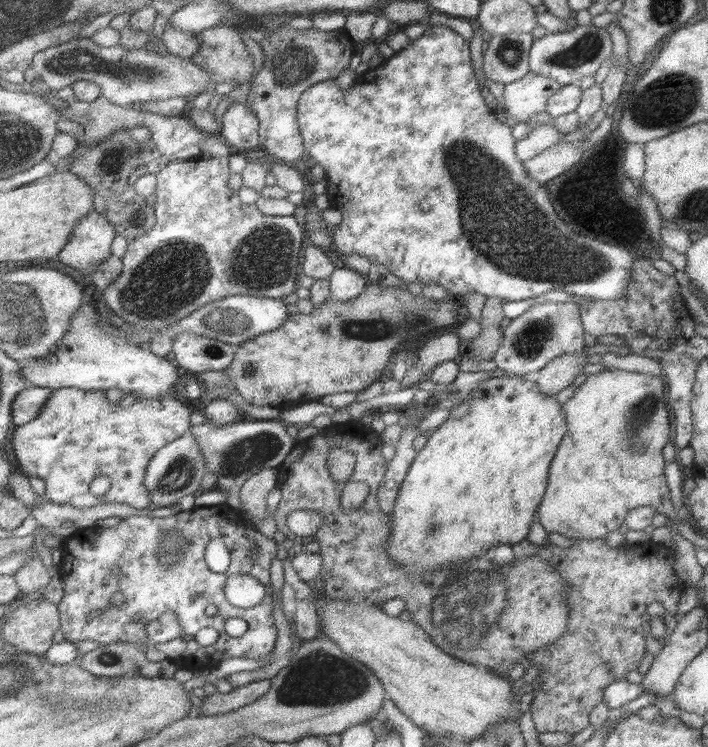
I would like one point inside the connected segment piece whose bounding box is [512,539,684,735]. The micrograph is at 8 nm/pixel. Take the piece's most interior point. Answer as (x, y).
(608, 589)

